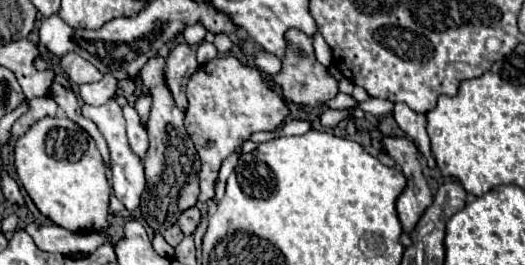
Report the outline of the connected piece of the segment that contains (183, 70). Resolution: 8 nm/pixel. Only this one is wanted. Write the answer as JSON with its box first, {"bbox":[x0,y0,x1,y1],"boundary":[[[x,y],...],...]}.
{"bbox":[165,44,199,110],"boundary":[[[177,44],[171,54],[167,56],[167,64],[165,64],[165,80],[167,86],[173,94],[173,100],[177,104],[177,108],[185,110],[187,108],[187,98],[183,92],[185,80],[187,76],[191,76],[195,70],[199,68],[193,50],[187,44]]]}

